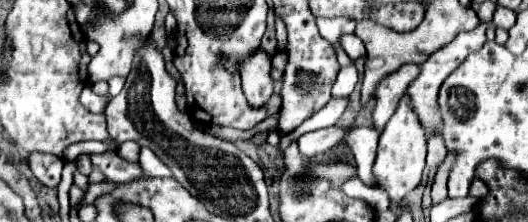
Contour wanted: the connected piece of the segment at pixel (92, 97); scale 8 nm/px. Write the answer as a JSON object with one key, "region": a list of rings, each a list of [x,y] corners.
{"region":[[[85,86],[85,88],[83,88],[83,94],[81,94],[81,104],[83,104],[87,110],[91,110],[93,114],[97,114],[97,112],[103,112],[103,110],[105,110],[107,98],[95,94],[89,86]]]}

